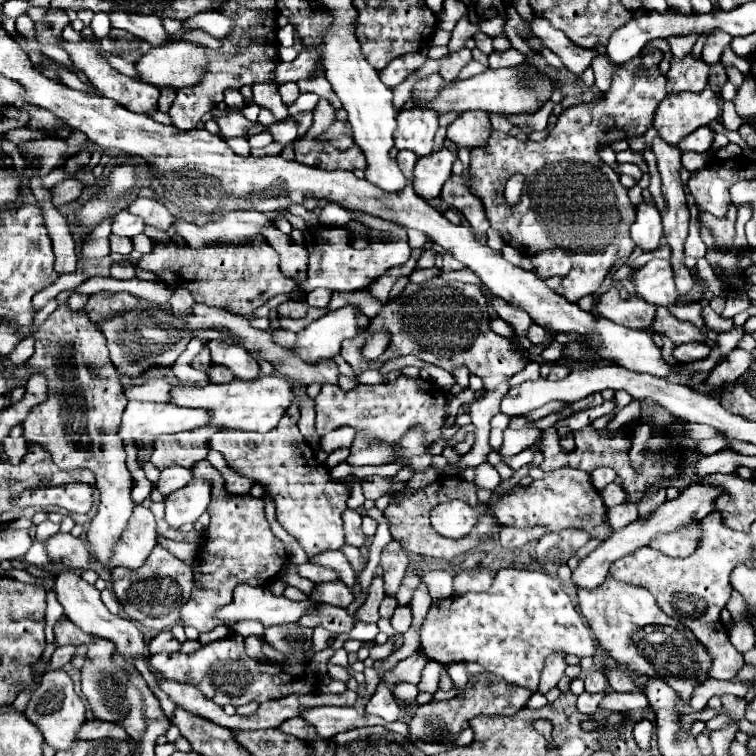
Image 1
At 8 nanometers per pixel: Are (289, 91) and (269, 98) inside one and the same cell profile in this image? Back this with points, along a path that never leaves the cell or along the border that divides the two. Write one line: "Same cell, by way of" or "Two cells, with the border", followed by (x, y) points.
Two cells, with the border (279, 85), (280, 96), (282, 97), (284, 104), (286, 104), (286, 106), (288, 107)

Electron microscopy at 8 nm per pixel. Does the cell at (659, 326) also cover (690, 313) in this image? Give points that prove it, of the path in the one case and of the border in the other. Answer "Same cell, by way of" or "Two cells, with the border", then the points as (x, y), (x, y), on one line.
Two cells, with the border (667, 307), (679, 320), (691, 322), (698, 328), (702, 328)

